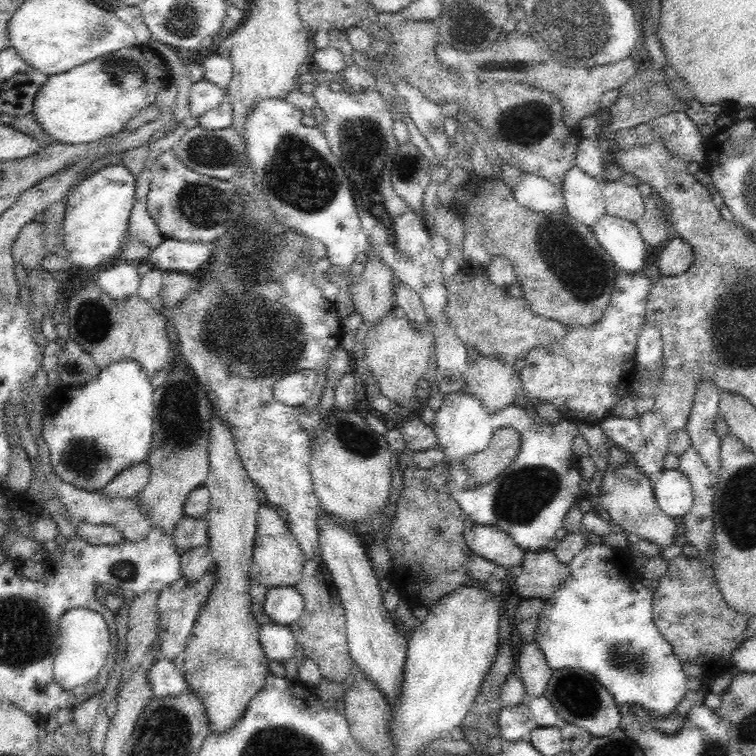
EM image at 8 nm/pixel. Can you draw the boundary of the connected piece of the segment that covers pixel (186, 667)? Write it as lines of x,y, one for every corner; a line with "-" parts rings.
212,421
209,430
208,456
209,471
204,485
209,490
209,507
205,520
208,523
209,550
216,564
214,572
217,582
208,596
206,605
194,620
188,644
182,652
184,660
182,671
190,691
195,692
207,710
207,718
212,733
222,734
232,728
244,714
250,700
262,690
268,676
272,674
268,665
271,660
264,655
259,643
260,623
254,619
253,603
250,596
252,586
251,567
256,537
256,514
260,499
256,498
256,486
248,476
234,444
232,431
226,423

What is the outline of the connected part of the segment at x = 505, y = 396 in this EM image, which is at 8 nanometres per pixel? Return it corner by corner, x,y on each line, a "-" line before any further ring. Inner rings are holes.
479,354
474,361
469,359
464,384
470,395
482,401
488,413
502,410
514,403
518,396
525,396
523,382
514,365
493,356

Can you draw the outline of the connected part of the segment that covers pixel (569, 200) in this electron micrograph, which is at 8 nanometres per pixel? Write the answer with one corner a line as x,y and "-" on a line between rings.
574,165
567,170
561,186
563,190
563,210
588,228
606,214
606,202
601,193
601,184

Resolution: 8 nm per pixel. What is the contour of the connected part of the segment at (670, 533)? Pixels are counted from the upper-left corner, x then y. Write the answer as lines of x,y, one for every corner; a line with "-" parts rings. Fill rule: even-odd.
628,459
615,468
612,466
607,468
602,477
598,500
619,531
628,536
629,544
636,544
640,540
660,544
661,547
675,544
677,525
675,519
659,507
654,497
651,479
640,472
632,460

